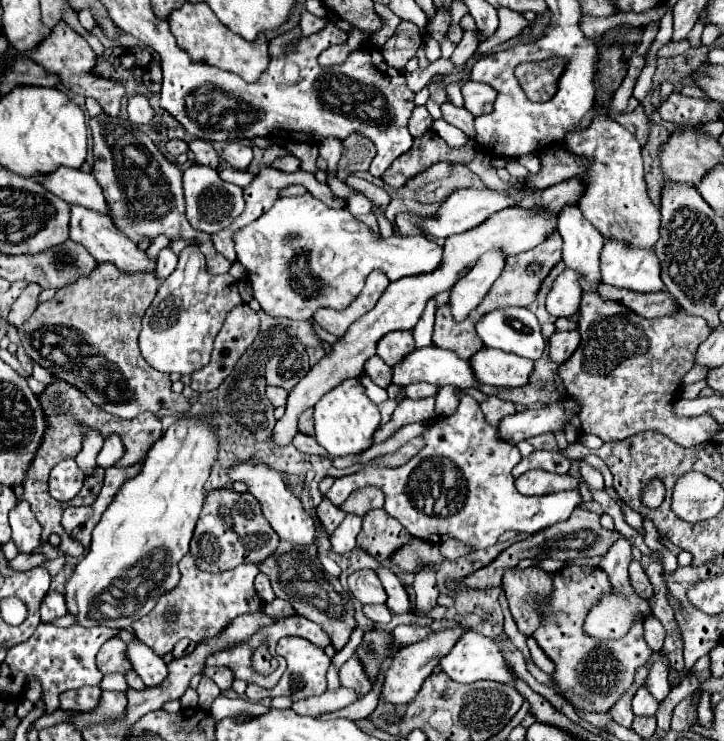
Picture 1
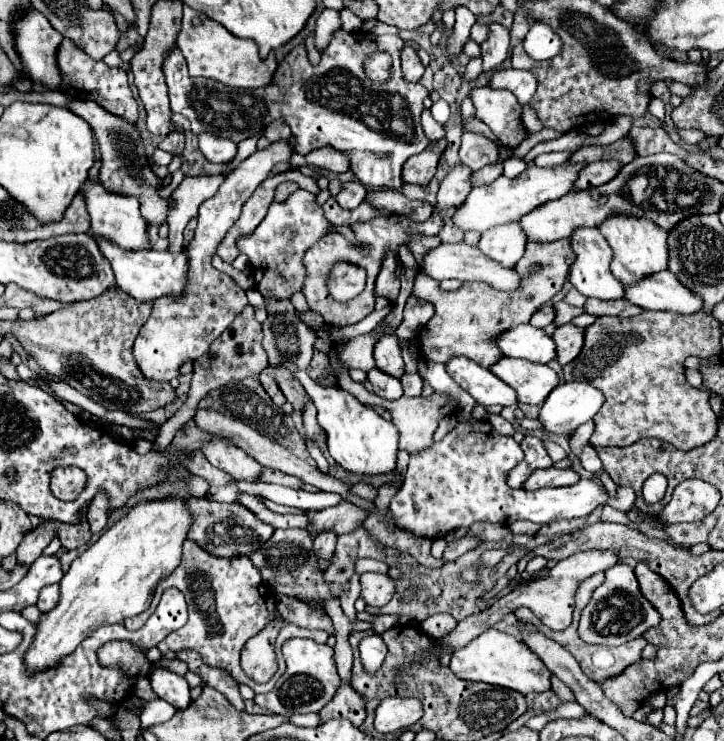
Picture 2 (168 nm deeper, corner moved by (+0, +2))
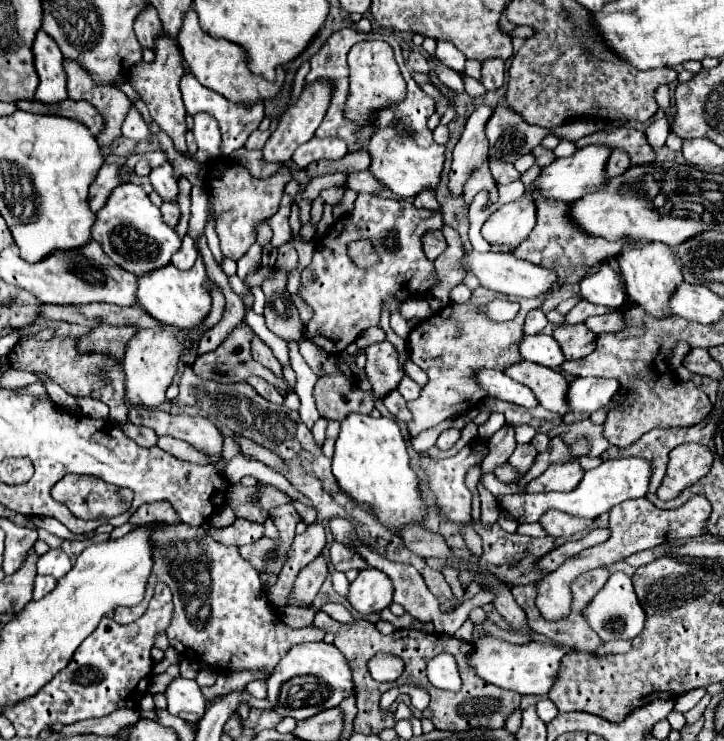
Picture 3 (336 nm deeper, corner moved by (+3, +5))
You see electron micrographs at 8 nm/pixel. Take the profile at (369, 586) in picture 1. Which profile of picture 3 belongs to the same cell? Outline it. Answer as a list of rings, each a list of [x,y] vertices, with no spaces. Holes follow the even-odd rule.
[[[366,568],[350,584],[348,600],[362,614],[380,612],[392,602],[392,582],[384,572]]]

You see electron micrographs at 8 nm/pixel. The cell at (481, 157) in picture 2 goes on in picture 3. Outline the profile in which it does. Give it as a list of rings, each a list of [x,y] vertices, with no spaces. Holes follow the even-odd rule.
[[[488,158],[488,164],[490,164],[490,172],[498,184],[510,184],[520,176],[520,172],[504,160],[490,160]]]

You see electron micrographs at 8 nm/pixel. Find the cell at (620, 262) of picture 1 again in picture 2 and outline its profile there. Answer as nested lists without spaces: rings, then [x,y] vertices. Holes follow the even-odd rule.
[[[669,271],[651,275],[649,279],[637,283],[637,287],[625,287],[625,299],[643,309],[669,311],[677,315],[695,315],[703,309],[701,297],[689,291]]]

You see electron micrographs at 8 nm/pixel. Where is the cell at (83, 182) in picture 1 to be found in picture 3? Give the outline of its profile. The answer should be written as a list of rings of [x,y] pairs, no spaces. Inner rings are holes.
[[[132,182],[114,188],[104,208],[96,212],[92,238],[102,246],[112,262],[132,274],[146,274],[154,268],[168,264],[182,242],[182,238],[176,236],[174,228],[164,224],[160,210],[150,202],[148,194]]]

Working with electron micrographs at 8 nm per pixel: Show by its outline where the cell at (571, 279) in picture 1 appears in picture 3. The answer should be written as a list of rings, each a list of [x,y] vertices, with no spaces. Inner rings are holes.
[[[532,310],[532,312],[528,312],[528,316],[526,316],[524,332],[526,332],[526,334],[538,334],[538,332],[544,330],[546,324],[548,324],[548,320],[546,320],[546,316],[542,314],[542,310]]]

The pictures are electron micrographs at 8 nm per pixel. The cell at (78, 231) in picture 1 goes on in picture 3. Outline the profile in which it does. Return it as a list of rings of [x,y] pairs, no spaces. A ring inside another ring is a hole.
[[[198,256],[196,264],[186,272],[178,270],[170,262],[166,264],[166,268],[156,268],[154,272],[148,272],[146,276],[136,276],[136,280],[138,280],[138,292],[136,292],[138,306],[144,308],[158,322],[174,324],[178,328],[190,328],[200,324],[210,312],[210,294],[204,288],[206,268],[202,262],[202,256]]]

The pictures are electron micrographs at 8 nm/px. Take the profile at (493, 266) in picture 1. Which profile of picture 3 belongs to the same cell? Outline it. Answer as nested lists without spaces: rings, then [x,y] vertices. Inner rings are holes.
[[[522,196],[492,212],[482,226],[482,236],[494,250],[500,250],[502,246],[516,248],[526,240],[534,224],[536,206],[532,200]]]

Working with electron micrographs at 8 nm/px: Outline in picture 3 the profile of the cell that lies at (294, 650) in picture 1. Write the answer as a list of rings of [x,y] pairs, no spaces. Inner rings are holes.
[[[306,642],[290,648],[290,652],[278,662],[274,674],[266,680],[266,684],[266,700],[272,704],[272,710],[278,716],[304,720],[322,710],[338,706],[342,698],[348,696],[348,692],[352,690],[352,672],[346,658],[334,644]]]

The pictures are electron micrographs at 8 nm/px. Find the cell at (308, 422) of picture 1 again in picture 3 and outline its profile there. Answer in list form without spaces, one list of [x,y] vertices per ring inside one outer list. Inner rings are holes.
[[[258,336],[252,340],[252,356],[256,362],[260,362],[268,370],[272,370],[276,376],[282,376],[282,364],[276,360],[272,350]]]

